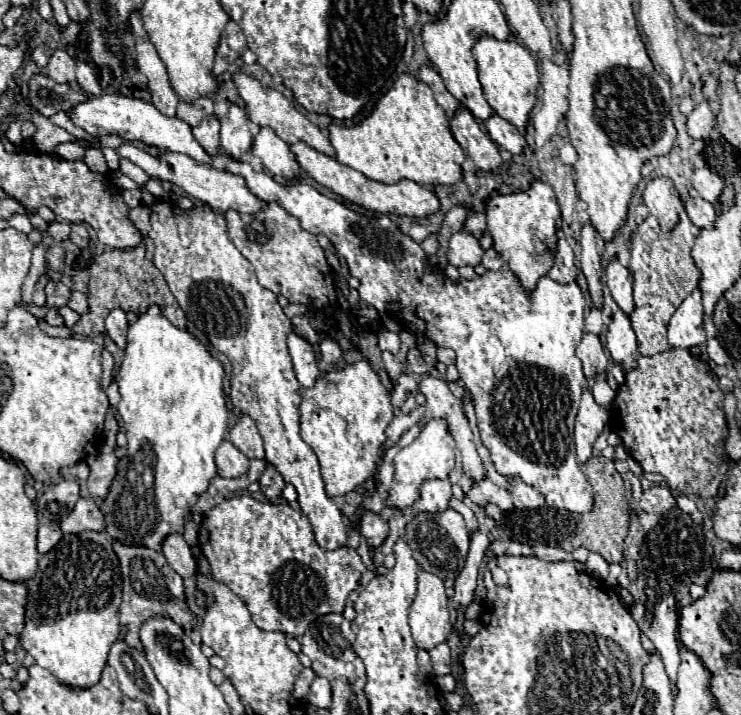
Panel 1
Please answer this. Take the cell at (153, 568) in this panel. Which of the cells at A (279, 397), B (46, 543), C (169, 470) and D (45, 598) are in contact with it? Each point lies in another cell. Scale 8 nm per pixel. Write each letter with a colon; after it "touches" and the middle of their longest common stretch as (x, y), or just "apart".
A: apart
B: apart
C: touches (136, 544)
D: touches (121, 580)

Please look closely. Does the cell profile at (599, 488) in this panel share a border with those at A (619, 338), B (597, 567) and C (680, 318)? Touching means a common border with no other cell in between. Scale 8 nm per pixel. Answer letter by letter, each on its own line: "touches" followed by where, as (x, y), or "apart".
A: apart
B: touches (601, 556)
C: apart

